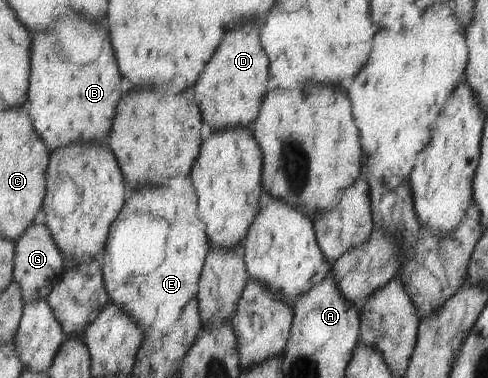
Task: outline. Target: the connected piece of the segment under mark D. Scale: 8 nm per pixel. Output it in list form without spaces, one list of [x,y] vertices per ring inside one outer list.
[[[248,20],[226,36],[226,42],[222,42],[222,48],[218,48],[214,55],[214,62],[210,62],[206,74],[202,74],[202,82],[194,86],[194,100],[202,106],[204,120],[210,120],[212,128],[250,127],[262,112],[260,104],[266,94],[268,76],[270,60],[260,44],[260,30],[256,22]]]

